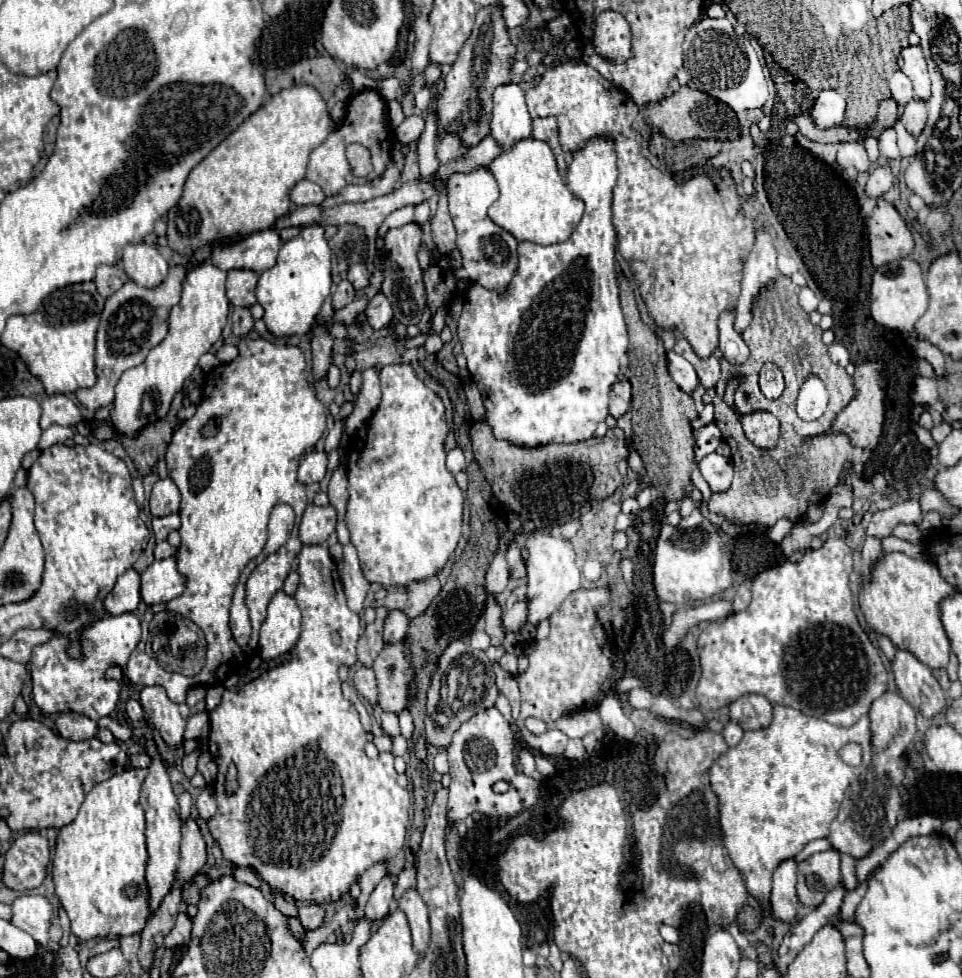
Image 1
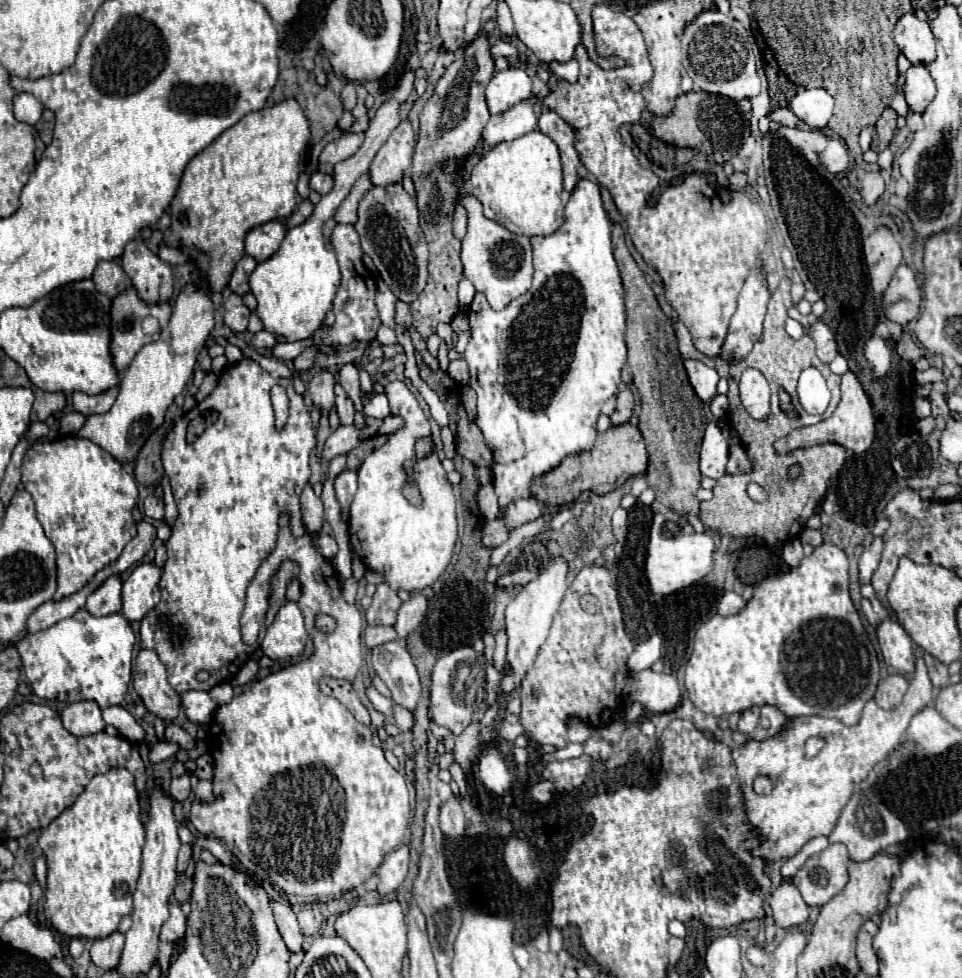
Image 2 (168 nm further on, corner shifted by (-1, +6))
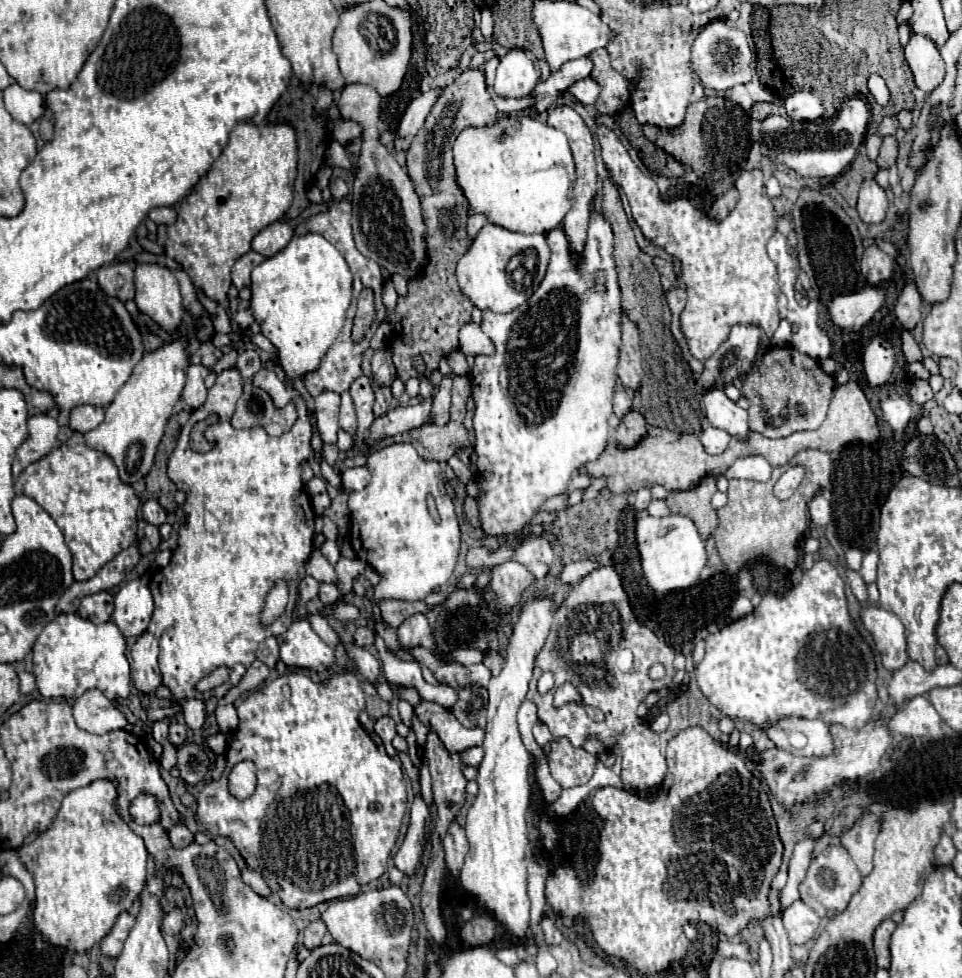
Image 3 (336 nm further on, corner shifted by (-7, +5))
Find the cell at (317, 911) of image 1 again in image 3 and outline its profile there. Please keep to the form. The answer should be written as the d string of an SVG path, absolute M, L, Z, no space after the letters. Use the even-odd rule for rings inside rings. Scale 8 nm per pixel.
M320 919L312 921L312 923L304 929L304 941L302 941L302 945L304 945L306 949L316 949L316 947L320 947L324 933L326 933L326 925L324 925Z

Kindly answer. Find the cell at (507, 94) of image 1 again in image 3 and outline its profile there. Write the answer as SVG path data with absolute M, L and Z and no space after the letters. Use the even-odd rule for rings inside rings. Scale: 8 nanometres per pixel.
M510 49L500 57L494 81L496 95L528 95L540 77L530 55L522 49Z

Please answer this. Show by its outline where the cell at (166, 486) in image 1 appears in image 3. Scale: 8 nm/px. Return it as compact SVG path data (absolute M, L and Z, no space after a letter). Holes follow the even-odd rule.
M148 499L142 507L142 517L144 521L160 527L162 523L166 523L166 511L160 507L160 503L156 499Z

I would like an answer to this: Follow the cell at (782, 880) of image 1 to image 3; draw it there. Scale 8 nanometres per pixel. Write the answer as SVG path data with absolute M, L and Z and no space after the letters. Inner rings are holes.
M802 901L792 903L782 913L782 921L784 921L784 929L788 931L792 945L808 943L816 935L816 929L820 927L820 917Z

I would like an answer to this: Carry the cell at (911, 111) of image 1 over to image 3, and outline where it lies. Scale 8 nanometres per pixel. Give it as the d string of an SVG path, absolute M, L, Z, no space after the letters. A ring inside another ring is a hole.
M912 33L910 41L904 47L906 53L906 61L914 73L914 81L920 89L924 89L926 93L934 91L946 73L946 65L940 57L940 51L936 47L936 43L932 39L928 39L926 35L918 35Z

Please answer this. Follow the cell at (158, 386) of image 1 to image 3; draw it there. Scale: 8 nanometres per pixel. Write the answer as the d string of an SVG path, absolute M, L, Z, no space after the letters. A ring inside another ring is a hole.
M184 339L164 343L160 349L144 353L144 359L138 363L138 367L134 367L130 379L120 387L114 401L106 407L104 421L84 435L90 449L106 453L114 461L122 483L134 485L152 469L158 443L164 435L164 425L182 395L186 383L186 367L188 355Z

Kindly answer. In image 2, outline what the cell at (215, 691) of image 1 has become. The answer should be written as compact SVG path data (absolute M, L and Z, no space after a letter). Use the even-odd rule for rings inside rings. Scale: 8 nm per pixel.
M194 690L184 692L182 702L186 708L186 716L198 724L208 724L212 720L212 714L216 712L216 702L204 690L202 692L194 692Z

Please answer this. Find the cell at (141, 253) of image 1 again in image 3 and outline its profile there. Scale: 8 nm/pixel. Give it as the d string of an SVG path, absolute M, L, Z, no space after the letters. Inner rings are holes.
M140 263L136 265L136 305L166 333L176 333L182 323L184 307L178 289L178 279L168 267Z

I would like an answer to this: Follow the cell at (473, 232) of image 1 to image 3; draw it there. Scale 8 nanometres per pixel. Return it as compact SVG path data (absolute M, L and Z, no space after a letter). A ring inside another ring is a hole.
M488 223L474 239L468 253L458 261L456 277L462 293L472 301L474 307L478 307L480 311L488 309L494 313L510 313L522 303L526 303L530 295L538 289L540 281L546 275L548 261L550 261L550 249L544 235L514 233L504 227ZM518 267L524 267L524 277L512 279L512 273Z

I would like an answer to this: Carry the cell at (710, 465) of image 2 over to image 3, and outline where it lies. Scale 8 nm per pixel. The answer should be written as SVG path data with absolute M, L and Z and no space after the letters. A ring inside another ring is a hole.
M706 427L700 433L700 443L704 445L706 453L710 455L720 455L726 451L728 443L730 443L730 435L726 435L726 431L716 429L716 427Z

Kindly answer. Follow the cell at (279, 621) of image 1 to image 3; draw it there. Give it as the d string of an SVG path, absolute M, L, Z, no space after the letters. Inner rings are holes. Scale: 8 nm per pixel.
M294 619L290 629L278 635L278 643L280 657L288 667L322 673L334 665L334 649L312 631L308 619Z

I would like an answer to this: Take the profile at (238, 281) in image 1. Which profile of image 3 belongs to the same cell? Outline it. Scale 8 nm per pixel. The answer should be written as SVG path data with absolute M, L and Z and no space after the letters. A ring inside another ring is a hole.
M248 251L246 255L242 255L234 263L234 267L232 267L232 283L234 283L234 287L236 289L248 287L250 285L250 273L252 273L252 269L258 263L262 263L262 261L264 261L264 257L260 253L256 253L256 251Z

